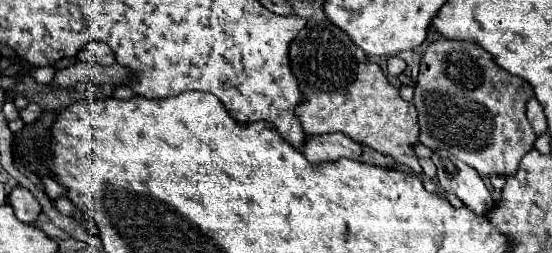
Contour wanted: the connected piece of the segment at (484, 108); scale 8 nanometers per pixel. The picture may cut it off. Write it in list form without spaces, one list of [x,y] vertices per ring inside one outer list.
[[[439,38],[425,50],[421,58],[421,70],[415,84],[415,108],[419,114],[419,142],[431,150],[447,150],[467,166],[475,168],[481,178],[487,176],[511,176],[517,172],[521,158],[533,148],[535,134],[525,118],[525,106],[533,98],[529,82],[519,76],[501,70],[493,58],[475,42]]]

